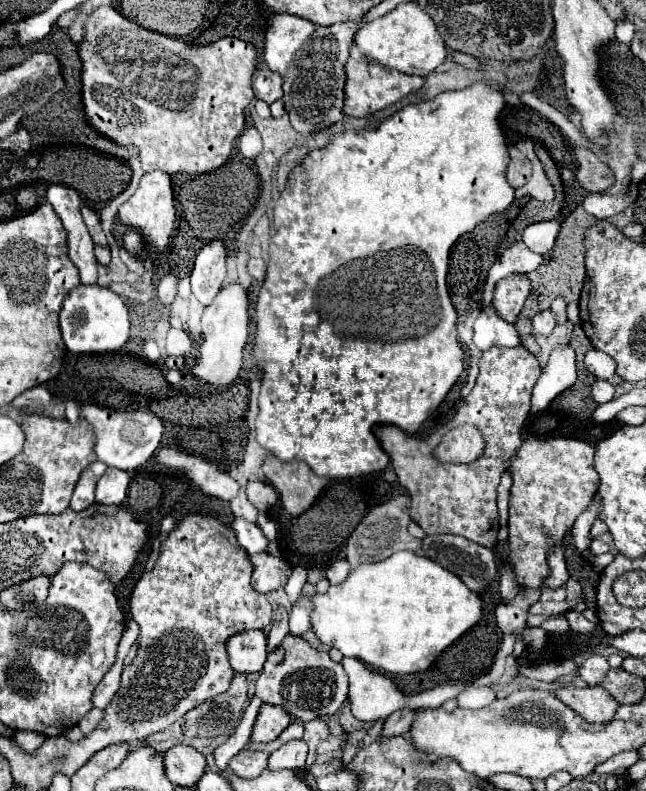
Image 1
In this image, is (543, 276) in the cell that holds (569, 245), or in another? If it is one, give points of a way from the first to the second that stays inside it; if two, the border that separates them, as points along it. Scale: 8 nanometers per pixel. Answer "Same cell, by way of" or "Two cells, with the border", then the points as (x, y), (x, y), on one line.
Same cell, by way of (563, 267)

